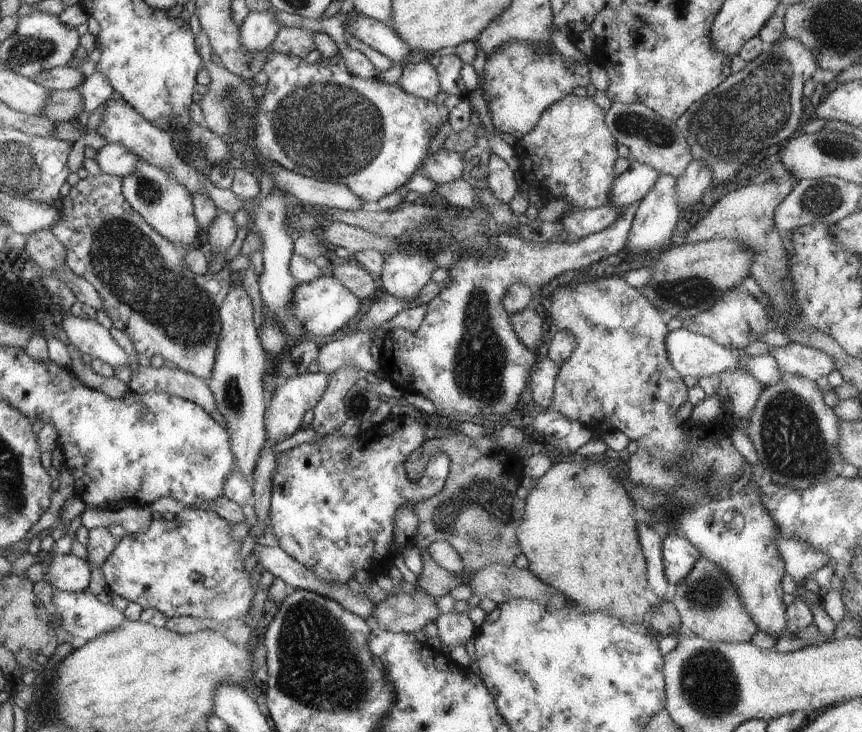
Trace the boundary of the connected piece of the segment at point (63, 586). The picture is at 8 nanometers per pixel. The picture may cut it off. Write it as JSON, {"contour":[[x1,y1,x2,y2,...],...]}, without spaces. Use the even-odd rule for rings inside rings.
{"contour":[[47,535,41,540,40,562,46,559,45,562,48,564,43,580,48,581,55,589,63,591,76,592,88,589,90,573,94,568,87,563,87,560,72,553,65,555,48,553,51,541,51,537]]}

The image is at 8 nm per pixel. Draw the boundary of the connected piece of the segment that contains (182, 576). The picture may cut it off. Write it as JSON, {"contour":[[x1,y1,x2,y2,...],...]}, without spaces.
{"contour":[[185,507,172,521,157,516,145,531,127,534,120,538,108,556,103,568,107,591,126,598,130,603,138,603,143,609,156,608,167,618,172,616,196,616,211,618,218,623,242,620,252,604,252,582,242,568,239,557,240,544,230,536,230,525,226,519,214,511]]}

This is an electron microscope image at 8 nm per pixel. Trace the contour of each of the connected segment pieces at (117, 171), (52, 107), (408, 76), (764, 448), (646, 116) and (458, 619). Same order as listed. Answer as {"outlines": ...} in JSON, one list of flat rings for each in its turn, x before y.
{"outlines":[[[107,143,96,151,93,158,103,173,123,177,134,174,140,164,140,156,129,151,124,145]],[[77,88,52,91,41,114,55,123,74,122,83,112,83,104,84,99]],[[428,60,405,64,397,84,408,94,429,101,441,92,437,70]],[[800,373,783,374,783,377,775,385,767,386,760,393,749,418,747,434,763,464,764,478,776,484,804,490,840,475,846,462,837,448,839,445,839,422,840,419,834,414,833,408,826,405,823,392,813,380]],[[613,102,605,111,605,125,614,135,618,145,630,149,632,160,655,168,659,173,666,173,677,179,684,174,693,159,688,141,681,134,676,122,662,118,641,102]],[[441,612,434,623,438,628,437,636,450,647,462,645,465,648,466,642,475,635,476,627,467,612]]]}

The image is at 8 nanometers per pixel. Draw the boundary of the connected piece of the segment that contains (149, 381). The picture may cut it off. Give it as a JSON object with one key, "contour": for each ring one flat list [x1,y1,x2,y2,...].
{"contour":[[169,364,161,367,138,365,136,371,131,372,128,386,140,394,160,391,192,401,208,413,217,409,216,399,203,378]]}

